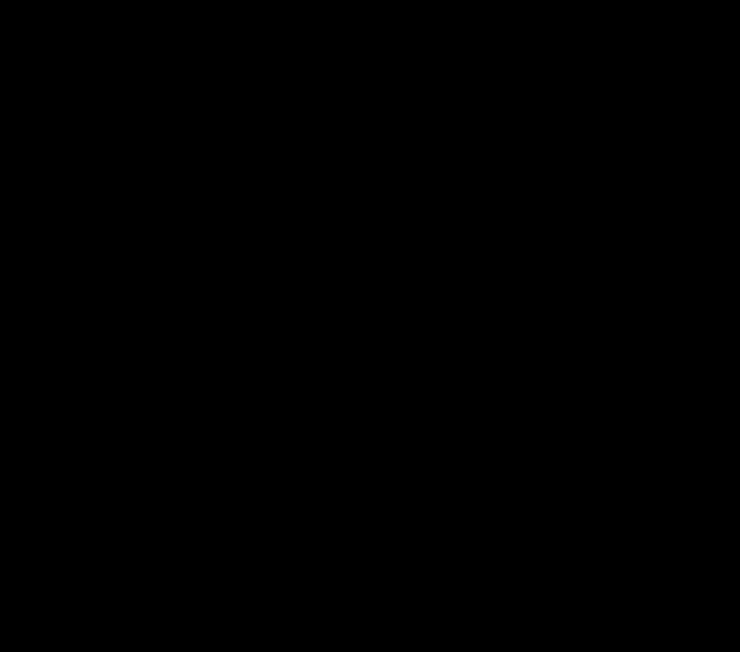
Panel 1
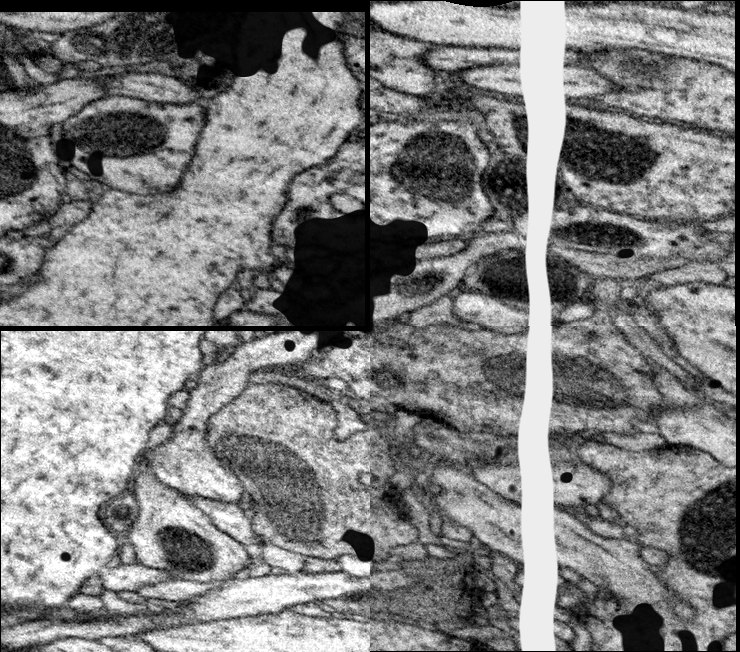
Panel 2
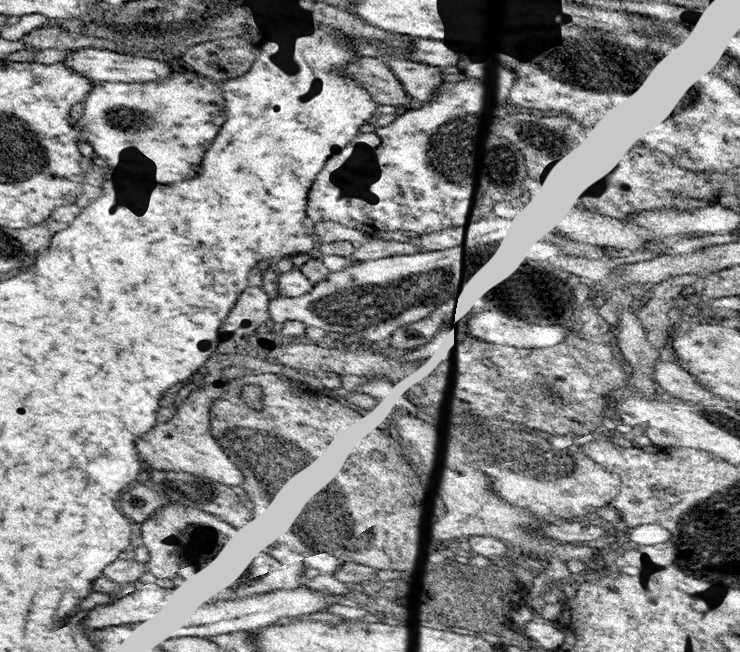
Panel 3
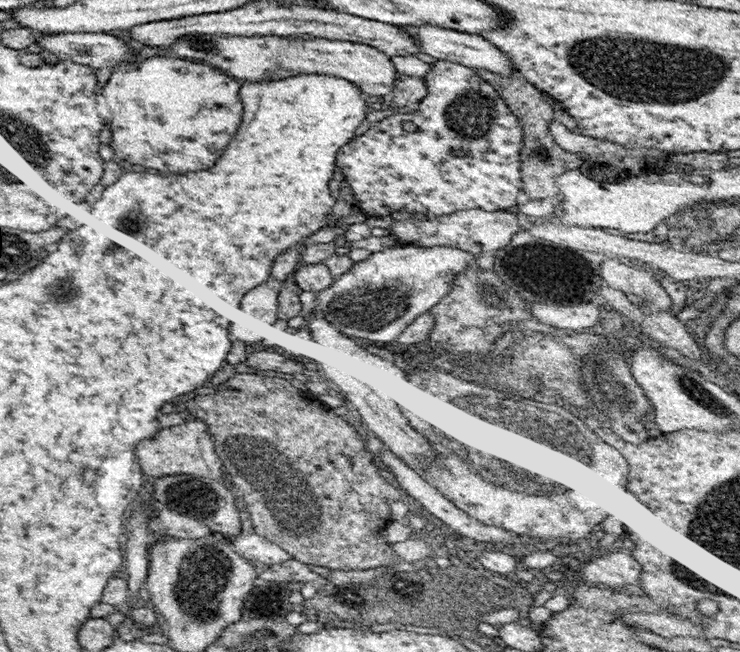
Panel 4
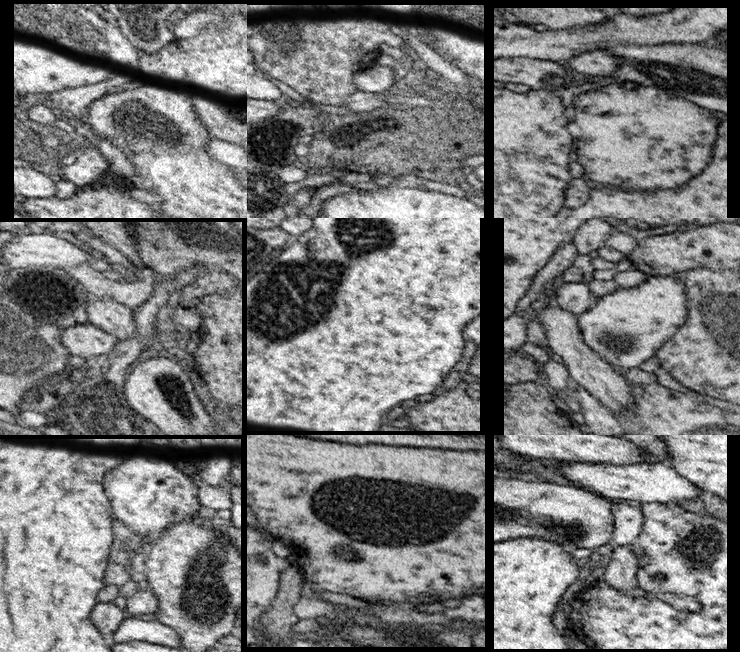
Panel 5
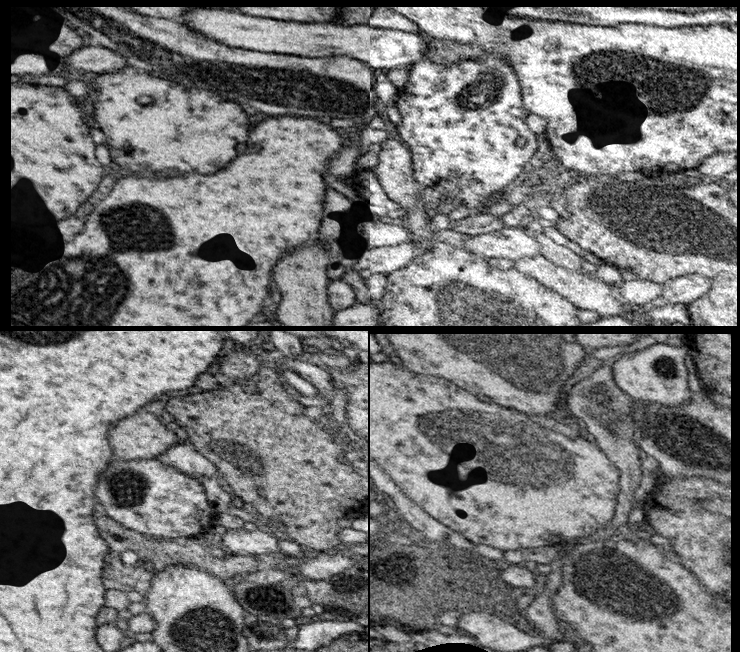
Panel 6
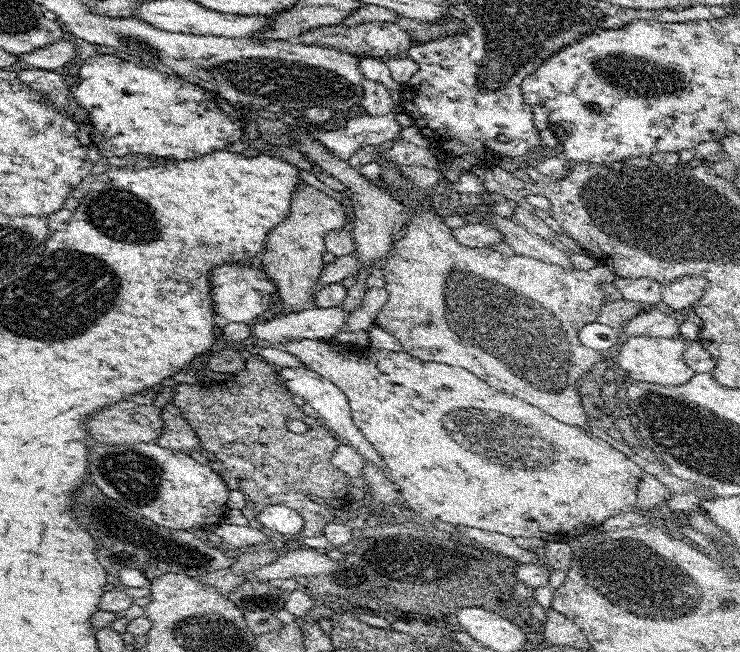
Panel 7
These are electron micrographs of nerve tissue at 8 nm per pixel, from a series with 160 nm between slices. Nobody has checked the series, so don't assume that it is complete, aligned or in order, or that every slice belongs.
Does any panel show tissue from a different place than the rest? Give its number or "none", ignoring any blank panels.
none

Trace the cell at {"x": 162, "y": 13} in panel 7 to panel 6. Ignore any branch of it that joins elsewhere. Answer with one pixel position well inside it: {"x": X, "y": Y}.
{"x": 372, "y": 48}

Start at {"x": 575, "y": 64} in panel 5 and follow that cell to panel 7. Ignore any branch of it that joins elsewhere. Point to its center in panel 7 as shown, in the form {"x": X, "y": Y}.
{"x": 53, "y": 57}

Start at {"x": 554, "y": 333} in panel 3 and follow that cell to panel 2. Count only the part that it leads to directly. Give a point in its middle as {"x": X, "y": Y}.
{"x": 491, "y": 315}

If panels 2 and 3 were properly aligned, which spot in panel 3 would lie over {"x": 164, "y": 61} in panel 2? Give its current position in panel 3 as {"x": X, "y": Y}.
{"x": 181, "y": 46}

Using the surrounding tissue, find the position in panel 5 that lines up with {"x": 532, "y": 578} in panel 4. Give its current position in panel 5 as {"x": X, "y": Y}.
{"x": 61, "y": 122}

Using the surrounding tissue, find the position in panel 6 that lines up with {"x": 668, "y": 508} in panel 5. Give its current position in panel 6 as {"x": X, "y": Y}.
{"x": 432, "y": 76}

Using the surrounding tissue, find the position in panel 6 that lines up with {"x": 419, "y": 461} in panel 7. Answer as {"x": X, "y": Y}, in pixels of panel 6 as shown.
{"x": 410, "y": 468}

